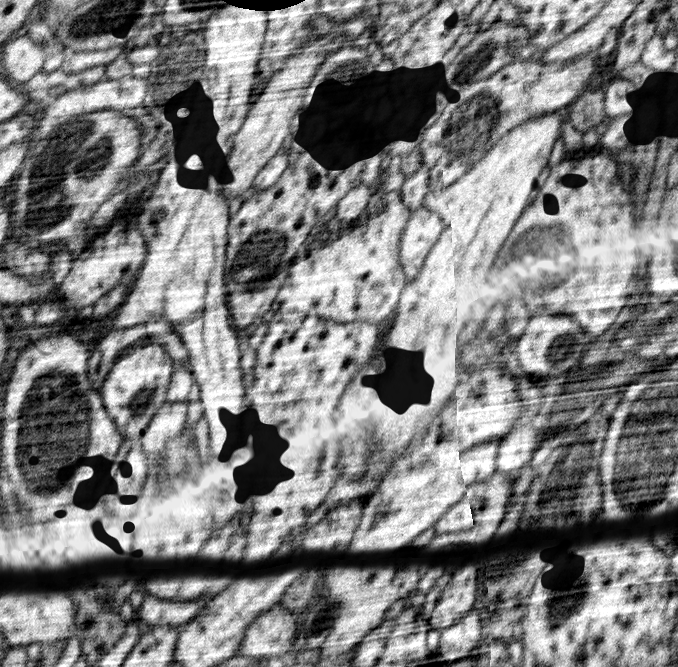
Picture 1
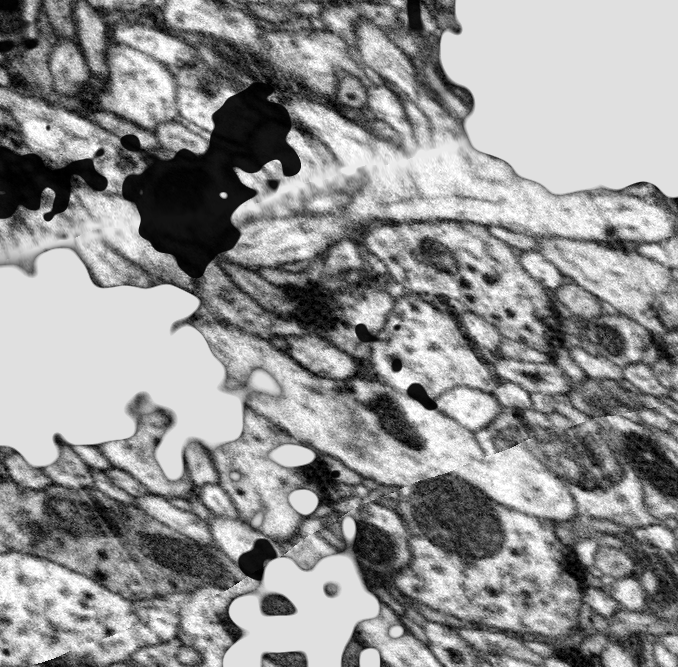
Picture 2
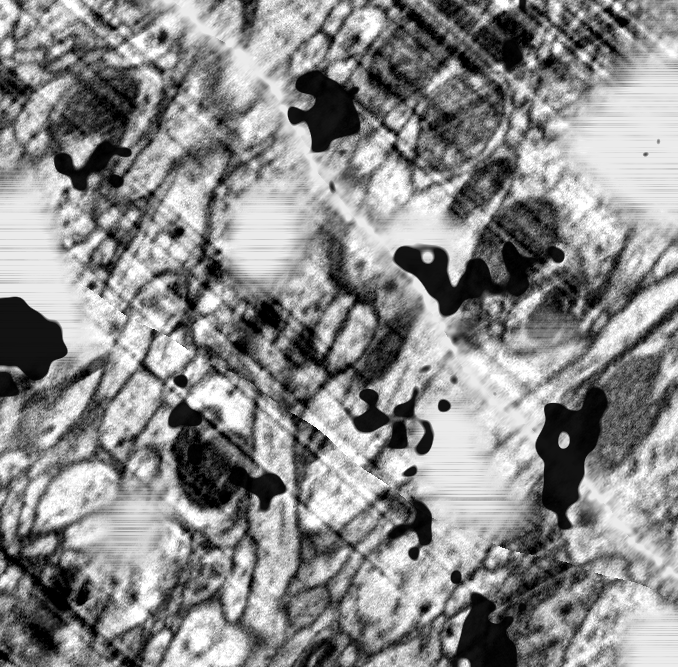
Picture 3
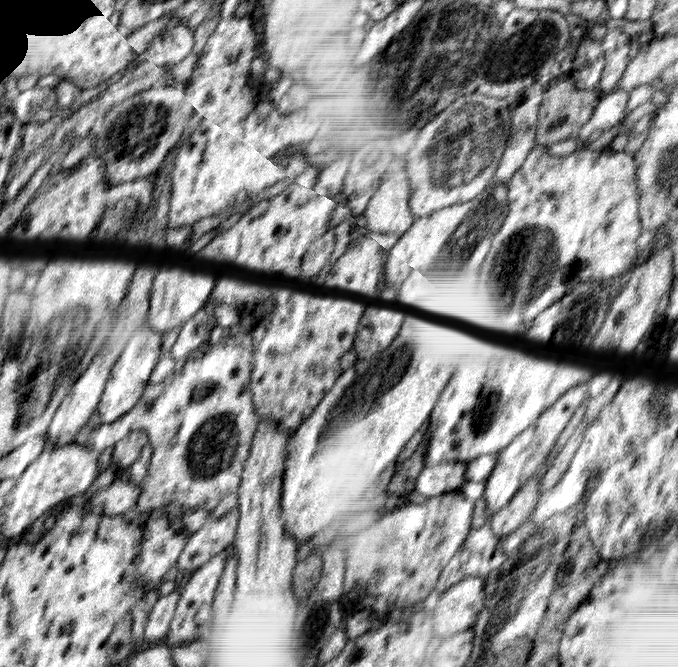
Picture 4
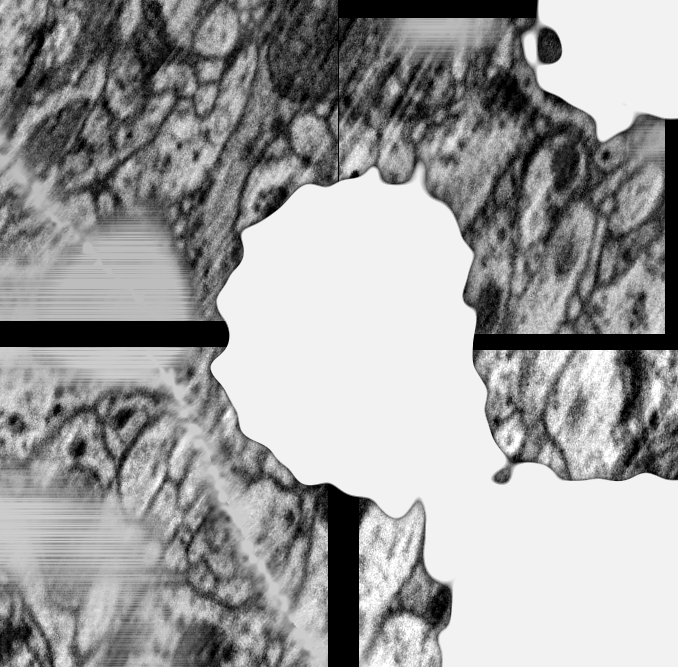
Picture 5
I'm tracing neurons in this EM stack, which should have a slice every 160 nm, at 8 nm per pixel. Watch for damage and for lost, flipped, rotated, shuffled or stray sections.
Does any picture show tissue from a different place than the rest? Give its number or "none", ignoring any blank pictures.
none

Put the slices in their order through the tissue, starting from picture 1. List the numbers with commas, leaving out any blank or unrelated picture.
1, 2, 3, 4, 5

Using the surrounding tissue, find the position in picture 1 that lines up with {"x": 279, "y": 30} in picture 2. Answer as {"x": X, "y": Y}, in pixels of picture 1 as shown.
{"x": 15, "y": 371}

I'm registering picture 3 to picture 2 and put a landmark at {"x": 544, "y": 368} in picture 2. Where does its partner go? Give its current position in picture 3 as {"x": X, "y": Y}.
{"x": 365, "y": 110}

